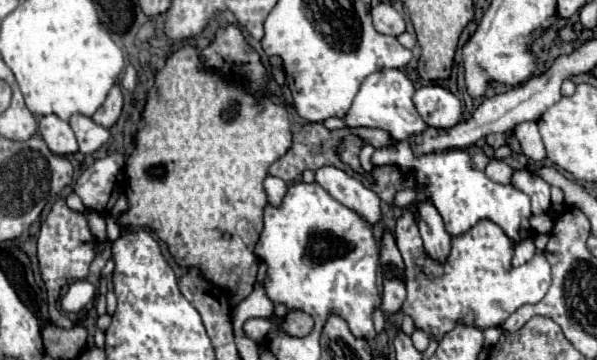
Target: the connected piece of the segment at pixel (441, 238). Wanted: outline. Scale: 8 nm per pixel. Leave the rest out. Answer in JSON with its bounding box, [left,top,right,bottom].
[419,201,451,263]

